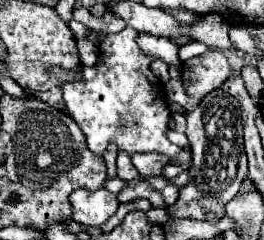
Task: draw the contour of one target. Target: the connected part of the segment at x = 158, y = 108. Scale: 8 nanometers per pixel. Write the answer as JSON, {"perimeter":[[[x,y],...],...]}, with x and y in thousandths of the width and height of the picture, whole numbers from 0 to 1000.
{"perimeter":[[[492,108],[447,142],[394,150],[394,167],[371,183],[371,200],[394,200],[394,217],[371,225],[364,325],[227,358],[250,458],[318,550],[341,633],[371,650],[394,650],[402,617],[439,600],[447,625],[492,650],[515,633],[591,633],[629,642],[644,683],[720,683],[727,642],[705,642],[629,575],[652,467],[636,450],[606,325],[591,333],[591,308],[568,292],[576,250],[538,225],[530,192],[515,183],[515,150],[523,133]]]}

